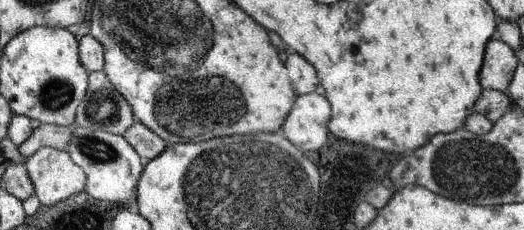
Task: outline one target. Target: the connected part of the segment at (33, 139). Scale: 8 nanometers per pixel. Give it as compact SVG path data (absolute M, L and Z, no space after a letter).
M42 123L33 130L33 134L24 143L18 146L18 150L25 159L30 158L40 147L52 147L64 151L70 142L74 128L73 125L63 127Z

